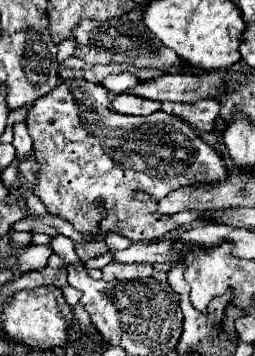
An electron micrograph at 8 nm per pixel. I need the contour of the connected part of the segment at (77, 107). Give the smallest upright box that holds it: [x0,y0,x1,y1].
[26,79,226,261]

